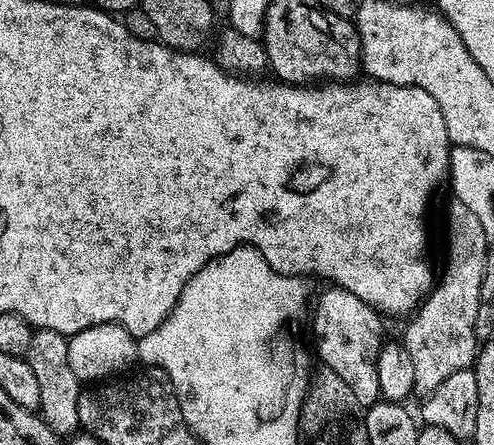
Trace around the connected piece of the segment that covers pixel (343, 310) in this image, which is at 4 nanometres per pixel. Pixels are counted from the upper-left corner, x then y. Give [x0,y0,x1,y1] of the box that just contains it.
[311,287,387,407]

